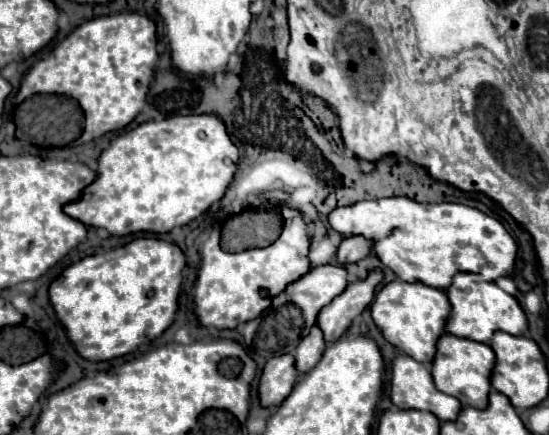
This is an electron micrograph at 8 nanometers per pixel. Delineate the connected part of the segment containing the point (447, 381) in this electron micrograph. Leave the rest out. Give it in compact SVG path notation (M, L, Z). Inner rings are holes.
M443 333L437 341L437 353L431 363L431 375L439 391L457 397L463 405L483 409L487 405L487 395L491 391L493 363L495 363L495 353L489 345Z

